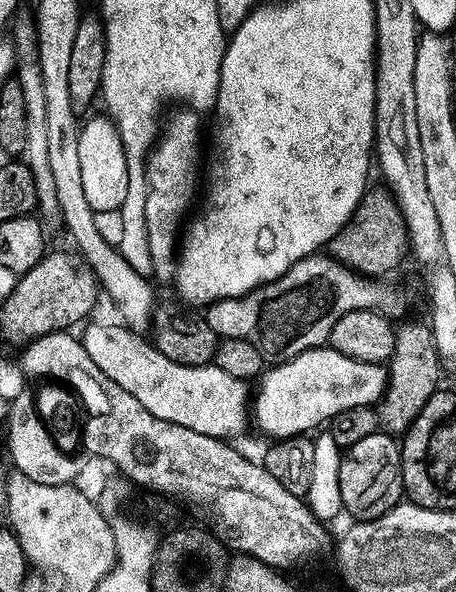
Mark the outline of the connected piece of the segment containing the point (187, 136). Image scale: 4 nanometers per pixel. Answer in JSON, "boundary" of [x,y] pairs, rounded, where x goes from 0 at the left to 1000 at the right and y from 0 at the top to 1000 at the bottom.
{"boundary":[[[390,184],[390,189],[364,208],[364,216],[353,216],[333,253],[316,275],[320,291],[320,331],[316,333],[316,373],[325,387],[325,427],[333,434],[338,449],[333,465],[340,471],[379,473],[386,449],[386,412],[395,404],[390,375],[399,361],[417,350],[417,334],[425,329],[425,314],[434,309],[434,201],[436,196],[417,184]]]}

